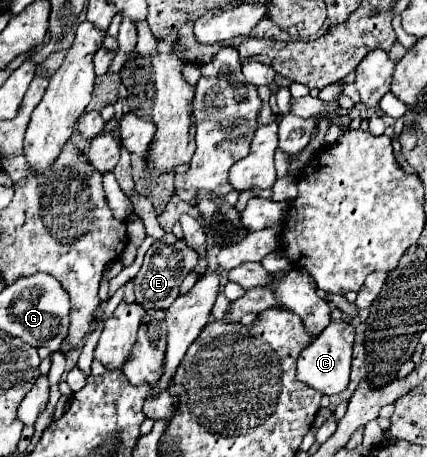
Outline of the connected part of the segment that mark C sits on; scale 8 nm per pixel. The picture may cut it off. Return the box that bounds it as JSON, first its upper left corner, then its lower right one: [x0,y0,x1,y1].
[297,321,355,395]

